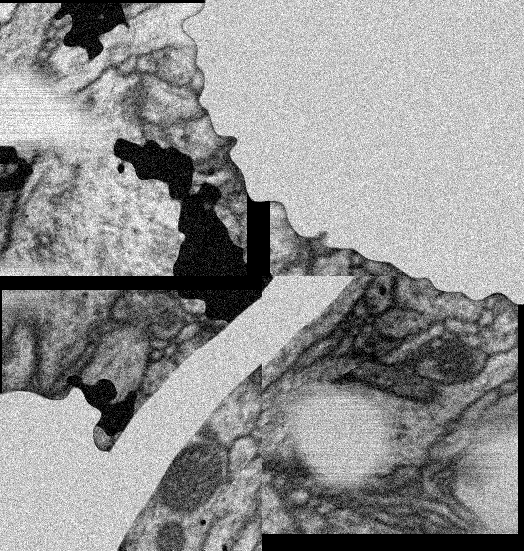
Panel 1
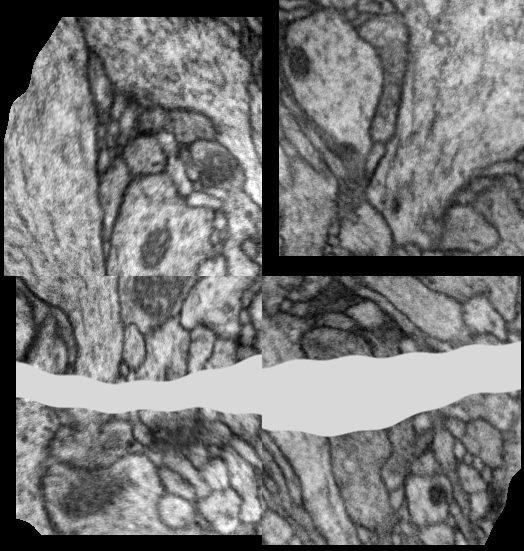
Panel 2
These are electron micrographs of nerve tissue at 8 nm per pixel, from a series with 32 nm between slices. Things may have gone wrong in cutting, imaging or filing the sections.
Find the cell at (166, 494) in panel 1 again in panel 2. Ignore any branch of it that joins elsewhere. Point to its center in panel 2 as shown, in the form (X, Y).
(154, 266)

